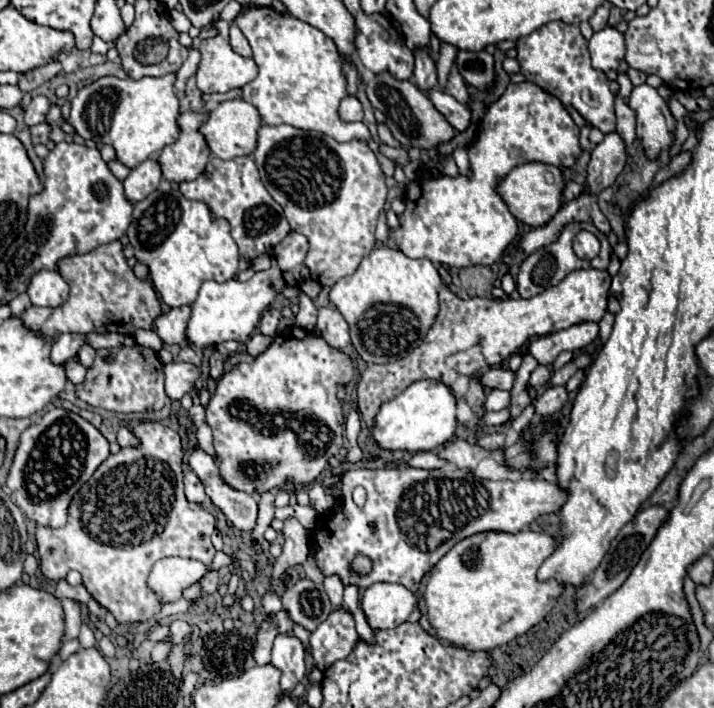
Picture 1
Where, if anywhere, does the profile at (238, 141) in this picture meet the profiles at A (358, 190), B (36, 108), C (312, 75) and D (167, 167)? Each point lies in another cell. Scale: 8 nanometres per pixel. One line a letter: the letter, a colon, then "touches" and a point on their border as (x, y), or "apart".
A: touches (256, 138)
B: apart
C: touches (253, 107)
D: touches (203, 136)

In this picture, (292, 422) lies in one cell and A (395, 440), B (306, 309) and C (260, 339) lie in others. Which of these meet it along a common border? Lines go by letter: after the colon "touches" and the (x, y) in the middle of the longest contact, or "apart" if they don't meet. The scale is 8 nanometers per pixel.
A: apart
B: touches (303, 329)
C: touches (265, 348)

